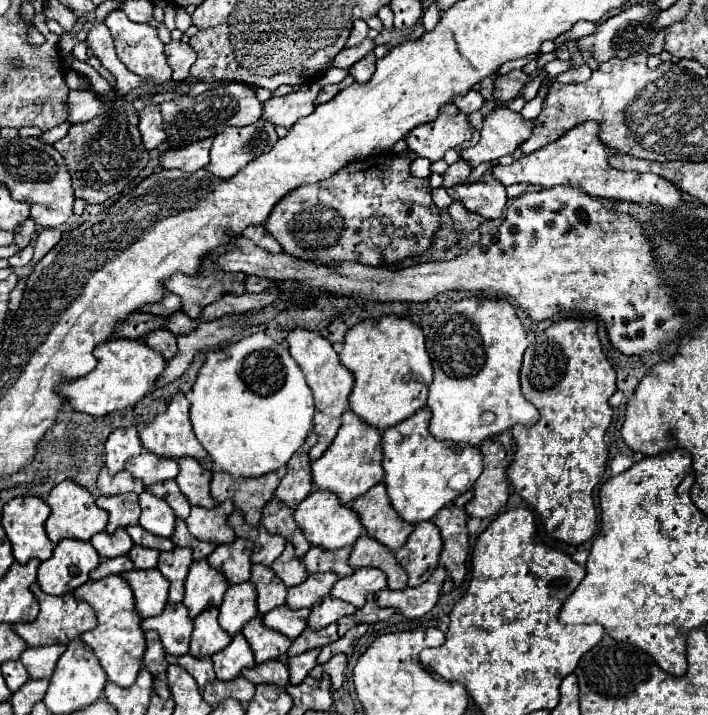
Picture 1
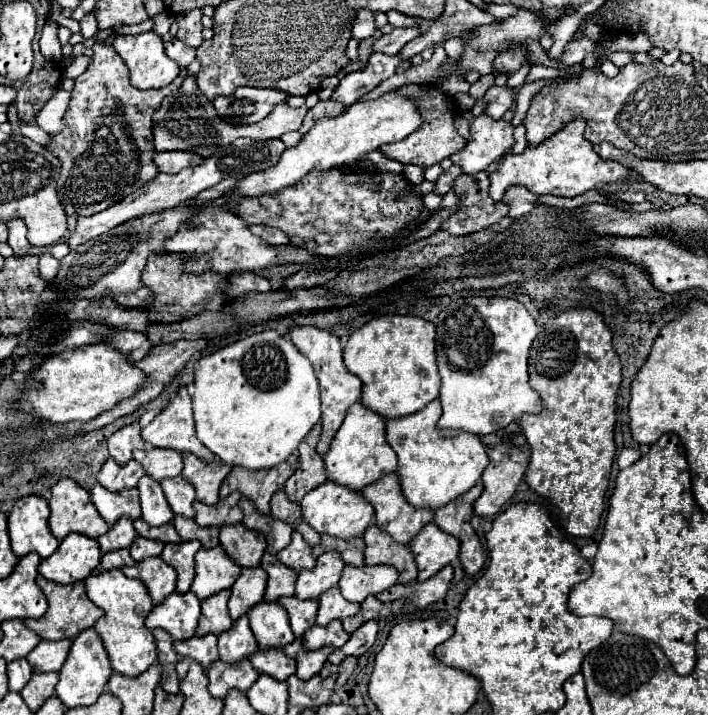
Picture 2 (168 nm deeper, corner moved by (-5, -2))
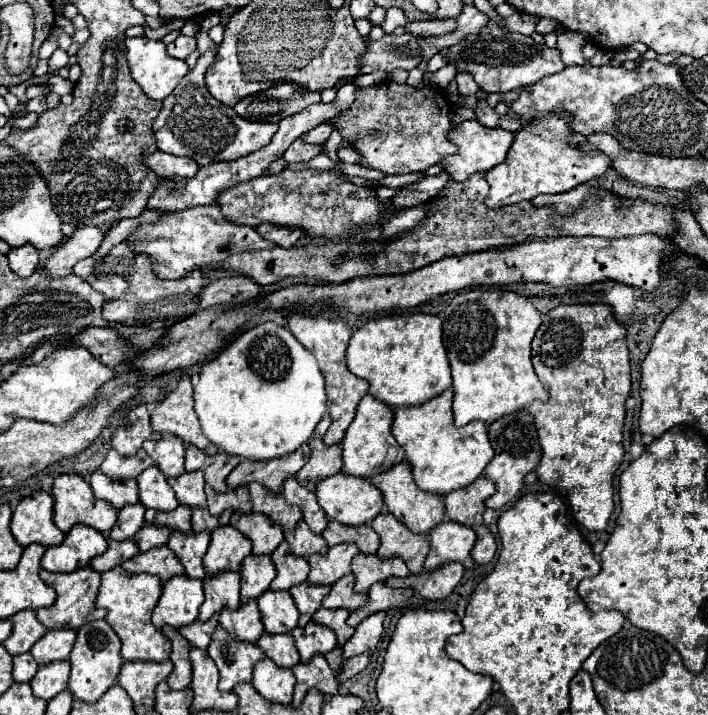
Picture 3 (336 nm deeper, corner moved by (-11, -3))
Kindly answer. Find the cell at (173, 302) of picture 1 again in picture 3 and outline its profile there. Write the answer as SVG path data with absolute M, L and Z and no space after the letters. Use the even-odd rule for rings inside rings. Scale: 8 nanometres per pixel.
M114 274L88 276L86 280L92 284L94 290L102 292L106 296L106 300L116 300L116 298L120 298L120 296L124 296L128 292L128 282L122 276L114 276Z

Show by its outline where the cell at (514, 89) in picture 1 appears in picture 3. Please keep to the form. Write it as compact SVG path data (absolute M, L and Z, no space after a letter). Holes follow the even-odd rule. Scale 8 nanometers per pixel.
M478 100L478 106L476 106L476 120L488 128L498 128L500 124L500 114L488 106L486 100Z

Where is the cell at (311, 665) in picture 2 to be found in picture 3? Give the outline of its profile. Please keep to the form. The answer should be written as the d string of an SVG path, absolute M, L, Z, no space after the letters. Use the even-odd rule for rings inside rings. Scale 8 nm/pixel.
M314 622L306 624L304 628L296 628L292 632L292 636L294 636L294 644L300 652L300 662L302 664L306 664L316 654L326 656L330 650L334 650L338 646L336 644L336 634L332 634L330 628L314 624Z

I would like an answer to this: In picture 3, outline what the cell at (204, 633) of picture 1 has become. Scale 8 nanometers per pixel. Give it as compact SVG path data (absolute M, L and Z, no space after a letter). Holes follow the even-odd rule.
M224 572L222 576L206 578L204 594L206 600L200 608L200 616L198 616L200 622L208 620L216 612L222 612L224 608L228 610L240 608L240 574Z

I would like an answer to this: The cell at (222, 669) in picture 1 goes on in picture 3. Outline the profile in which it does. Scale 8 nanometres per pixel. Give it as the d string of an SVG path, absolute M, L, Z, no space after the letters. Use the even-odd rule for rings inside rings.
M256 600L242 604L238 610L224 608L224 612L220 612L220 624L238 642L252 642L254 644L264 634Z

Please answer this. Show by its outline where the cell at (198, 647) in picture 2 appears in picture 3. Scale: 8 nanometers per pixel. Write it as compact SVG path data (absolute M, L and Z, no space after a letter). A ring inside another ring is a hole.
M212 616L208 622L198 622L196 620L194 624L190 624L186 628L180 628L178 632L190 642L190 646L206 650L212 642L212 634L214 634L216 626L218 626L218 616Z

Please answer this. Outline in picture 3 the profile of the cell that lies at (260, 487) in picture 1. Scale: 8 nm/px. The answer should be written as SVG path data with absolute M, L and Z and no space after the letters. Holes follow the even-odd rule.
M302 444L302 448L292 452L292 456L282 456L280 460L262 460L262 462L244 460L238 464L238 468L232 470L226 484L228 488L236 490L238 486L248 486L252 482L258 482L270 492L280 494L284 480L292 478L308 462L308 456L310 448L308 444Z

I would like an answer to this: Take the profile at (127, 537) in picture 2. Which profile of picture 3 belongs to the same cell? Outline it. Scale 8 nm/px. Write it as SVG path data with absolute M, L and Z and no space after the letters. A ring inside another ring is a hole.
M128 504L118 512L118 522L116 528L110 530L108 538L122 542L122 540L132 540L136 532L144 526L144 512L146 508L142 504Z

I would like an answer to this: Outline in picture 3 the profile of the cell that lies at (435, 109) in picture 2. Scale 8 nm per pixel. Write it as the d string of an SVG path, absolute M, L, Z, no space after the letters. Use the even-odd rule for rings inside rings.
M384 80L370 88L360 88L356 94L356 102L342 112L336 120L330 120L334 128L342 132L346 140L356 142L354 150L360 154L360 164L368 168L382 170L384 174L408 174L408 172L424 172L430 166L438 164L444 156L456 154L456 146L448 140L448 130L454 128L452 124L452 100L450 94L434 84L424 84L422 88L414 88L410 84L396 84L392 80ZM376 130L378 136L370 136Z

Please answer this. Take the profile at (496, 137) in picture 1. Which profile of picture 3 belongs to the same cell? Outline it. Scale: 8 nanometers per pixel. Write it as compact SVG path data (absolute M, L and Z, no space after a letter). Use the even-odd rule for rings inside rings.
M468 120L468 122L454 126L454 130L450 132L450 140L458 146L458 154L446 156L440 164L452 176L452 180L464 182L474 172L488 172L500 162L504 162L506 152L510 150L514 142L514 132L508 132L502 128L484 128L478 120Z

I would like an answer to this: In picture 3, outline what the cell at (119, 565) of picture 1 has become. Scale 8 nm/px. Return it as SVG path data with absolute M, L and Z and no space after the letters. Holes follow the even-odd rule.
M108 540L108 550L102 556L96 556L90 562L90 568L102 574L102 572L108 572L108 570L120 566L124 560L130 560L136 554L138 554L138 548L132 540L124 540L124 542Z

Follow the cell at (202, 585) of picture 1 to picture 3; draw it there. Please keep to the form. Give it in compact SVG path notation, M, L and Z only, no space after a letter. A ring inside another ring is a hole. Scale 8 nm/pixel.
M220 526L212 532L208 552L204 556L204 568L208 578L222 572L240 572L244 558L250 554L250 540L232 526Z

